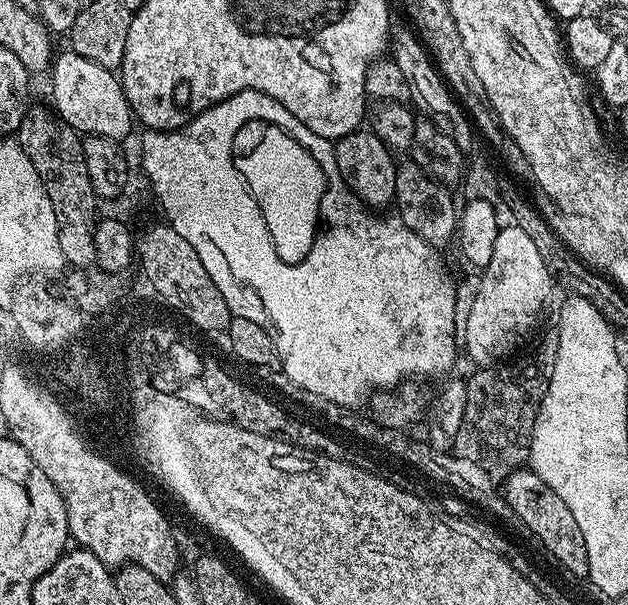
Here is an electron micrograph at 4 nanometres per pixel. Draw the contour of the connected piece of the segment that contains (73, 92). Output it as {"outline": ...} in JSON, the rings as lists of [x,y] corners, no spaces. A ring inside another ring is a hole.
{"outline":[[[66,49],[66,54],[58,53],[51,64],[53,74],[53,103],[52,109],[58,118],[65,122],[71,129],[76,130],[81,136],[103,136],[112,142],[120,143],[135,127],[133,109],[125,99],[125,93],[121,87],[120,77],[114,71],[103,68],[91,60],[76,54],[73,49]]]}

